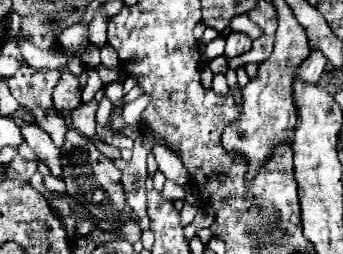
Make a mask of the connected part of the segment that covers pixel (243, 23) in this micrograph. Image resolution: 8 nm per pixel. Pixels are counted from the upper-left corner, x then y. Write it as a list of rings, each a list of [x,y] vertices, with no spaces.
[[[235,16],[229,27],[232,31],[249,34],[250,38],[259,38],[263,34],[259,26],[249,20],[249,16]]]

